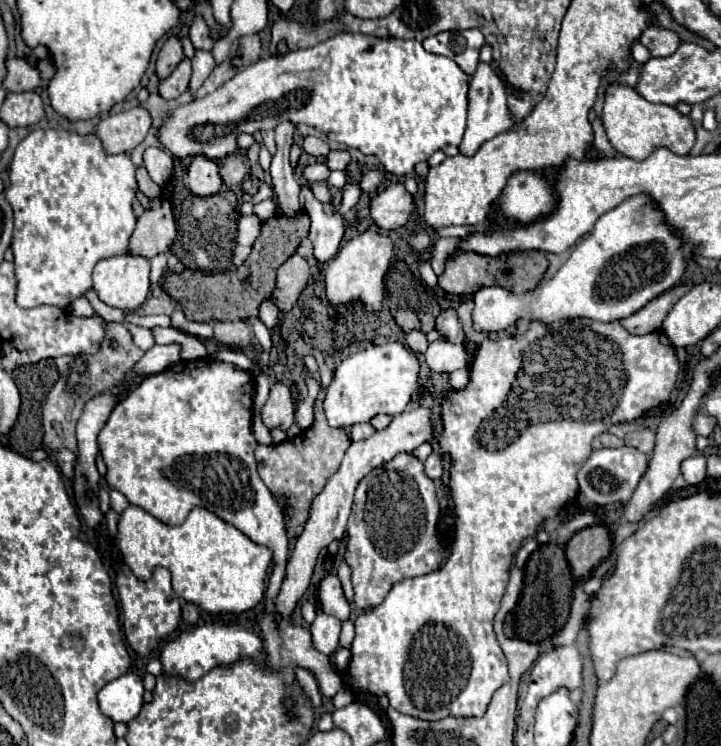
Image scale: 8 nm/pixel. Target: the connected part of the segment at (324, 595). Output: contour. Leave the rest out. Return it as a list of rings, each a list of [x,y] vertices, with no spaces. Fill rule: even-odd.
[[[324,577],[322,579],[320,589],[318,589],[318,599],[320,599],[324,613],[334,615],[341,621],[349,619],[350,607],[338,577]]]

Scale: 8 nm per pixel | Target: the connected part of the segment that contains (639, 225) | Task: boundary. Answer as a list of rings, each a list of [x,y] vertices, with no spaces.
[[[636,195],[616,209],[604,213],[590,235],[586,235],[578,247],[572,251],[570,259],[560,267],[560,271],[546,281],[542,287],[536,287],[534,291],[528,291],[524,295],[510,293],[502,287],[482,287],[474,295],[474,327],[478,331],[504,331],[510,325],[514,325],[520,317],[528,317],[530,321],[540,319],[544,323],[552,323],[558,319],[574,319],[574,317],[590,317],[596,321],[614,321],[624,319],[638,309],[642,309],[650,299],[658,297],[666,289],[680,283],[680,277],[684,275],[684,251],[682,241],[670,231],[670,227],[664,223],[664,215],[654,205],[654,201],[648,195]]]

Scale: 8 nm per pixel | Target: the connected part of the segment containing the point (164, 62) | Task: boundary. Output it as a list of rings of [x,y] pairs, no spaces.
[[[170,37],[164,45],[162,45],[162,51],[156,59],[156,75],[160,79],[166,79],[174,69],[176,65],[184,59],[184,53],[182,53],[182,43],[178,37]]]

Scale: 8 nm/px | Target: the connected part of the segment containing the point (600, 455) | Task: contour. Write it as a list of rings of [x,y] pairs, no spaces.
[[[620,447],[620,449],[600,449],[592,451],[588,461],[578,471],[578,483],[580,483],[580,497],[586,497],[588,501],[596,505],[608,505],[608,503],[620,503],[628,505],[638,481],[642,479],[644,471],[648,469],[650,455],[634,449],[634,447]]]

